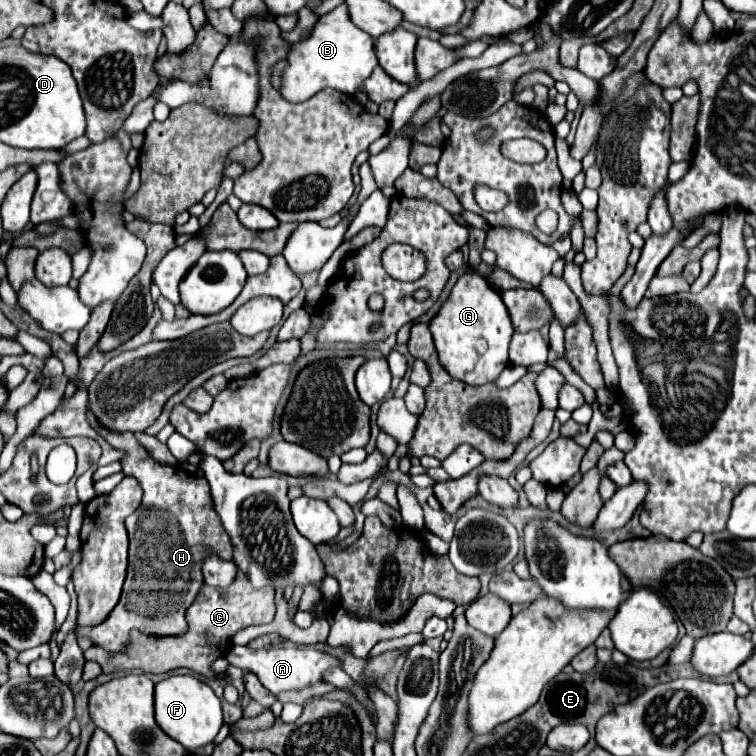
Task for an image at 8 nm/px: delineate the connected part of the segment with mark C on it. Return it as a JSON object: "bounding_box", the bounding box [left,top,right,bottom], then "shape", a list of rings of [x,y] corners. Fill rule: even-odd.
{"bounding_box":[84,572,276,678],"shape":[[[238,572],[236,580],[230,588],[218,590],[218,588],[210,588],[206,584],[202,586],[194,604],[186,612],[186,620],[188,620],[190,628],[184,636],[148,638],[148,636],[142,636],[140,632],[134,632],[132,634],[132,648],[128,654],[110,654],[102,648],[90,646],[88,650],[84,650],[84,658],[98,662],[102,672],[106,672],[106,674],[112,674],[114,670],[130,670],[130,668],[138,668],[142,672],[152,672],[152,674],[154,672],[162,674],[162,672],[186,666],[194,672],[200,672],[206,678],[220,678],[220,674],[216,674],[212,670],[212,662],[216,658],[220,658],[220,654],[226,654],[230,650],[232,636],[246,626],[272,622],[274,614],[276,614],[274,588],[266,586],[262,590],[254,590],[250,586],[248,578],[242,572]]]}

